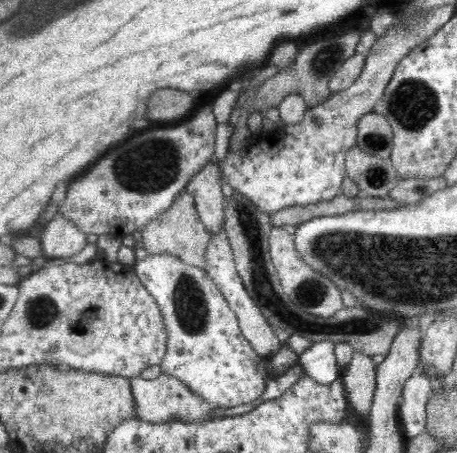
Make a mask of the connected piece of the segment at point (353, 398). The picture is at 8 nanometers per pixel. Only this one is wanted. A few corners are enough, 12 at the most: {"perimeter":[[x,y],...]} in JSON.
{"perimeter":[[355,352],[341,376],[350,406],[366,420],[376,390],[370,356]]}

